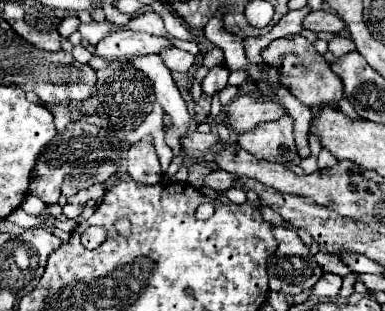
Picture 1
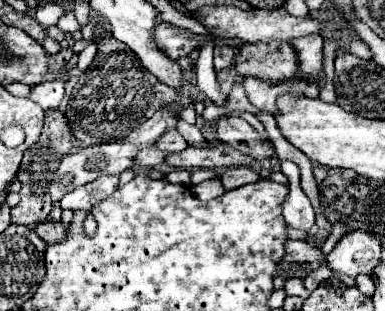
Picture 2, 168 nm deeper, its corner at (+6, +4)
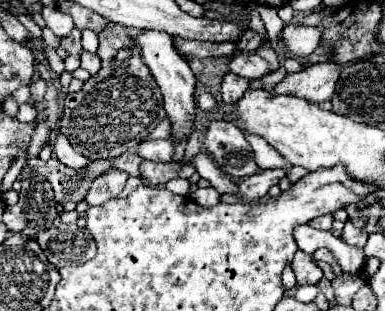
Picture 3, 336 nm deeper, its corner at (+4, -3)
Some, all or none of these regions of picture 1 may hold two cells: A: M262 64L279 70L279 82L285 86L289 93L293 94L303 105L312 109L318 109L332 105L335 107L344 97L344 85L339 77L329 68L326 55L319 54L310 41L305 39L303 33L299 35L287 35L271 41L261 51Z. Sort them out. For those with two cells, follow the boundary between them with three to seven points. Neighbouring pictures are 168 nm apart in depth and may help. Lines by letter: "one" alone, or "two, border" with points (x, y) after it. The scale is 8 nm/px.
A: one

